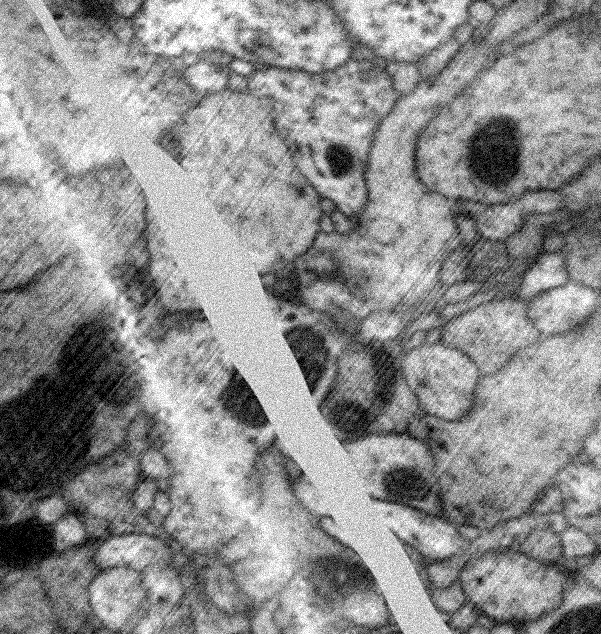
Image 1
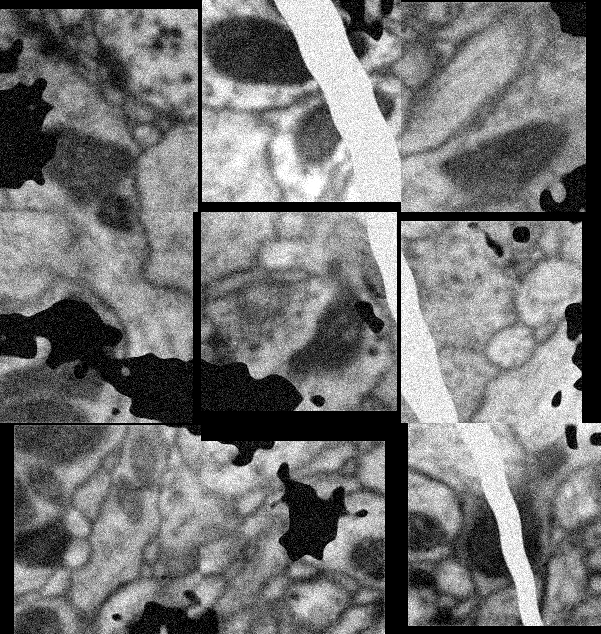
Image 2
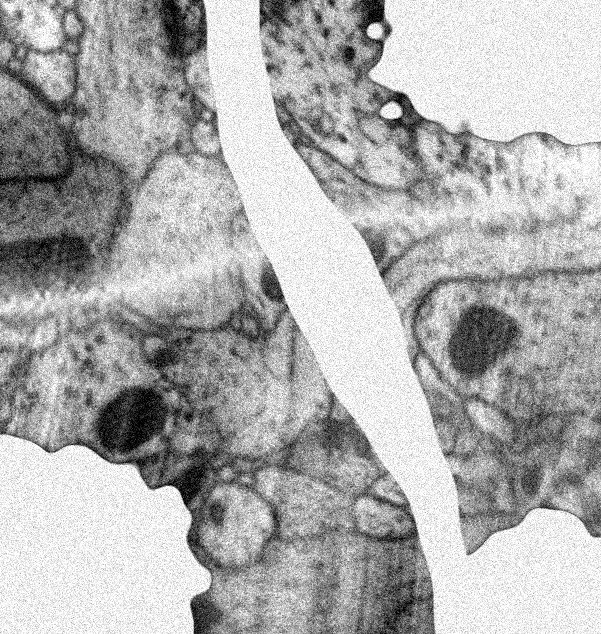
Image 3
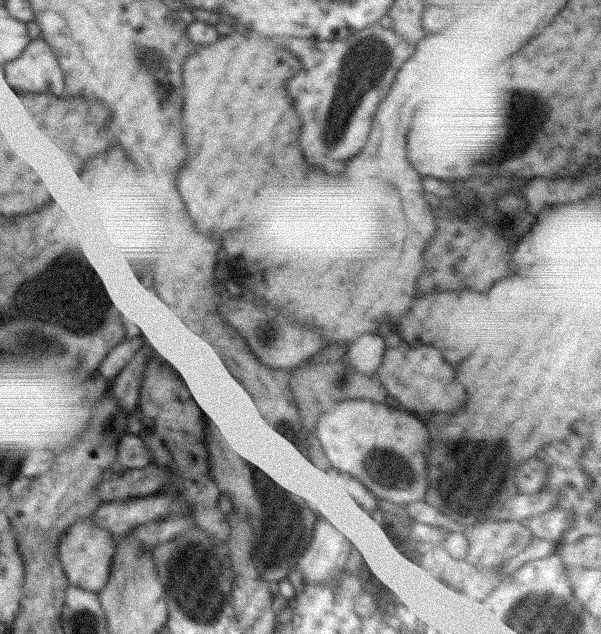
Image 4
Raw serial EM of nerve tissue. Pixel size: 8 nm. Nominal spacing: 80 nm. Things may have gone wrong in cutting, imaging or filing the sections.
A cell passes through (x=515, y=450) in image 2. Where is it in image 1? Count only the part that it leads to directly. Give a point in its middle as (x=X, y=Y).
(x=443, y=379)

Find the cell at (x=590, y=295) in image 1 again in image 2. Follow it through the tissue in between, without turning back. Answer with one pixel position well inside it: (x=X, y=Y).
(x=510, y=349)

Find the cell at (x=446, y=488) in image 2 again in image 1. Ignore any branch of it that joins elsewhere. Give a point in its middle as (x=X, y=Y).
(x=396, y=467)

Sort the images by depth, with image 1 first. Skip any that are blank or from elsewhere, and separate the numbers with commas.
1, 3, 4, 2

